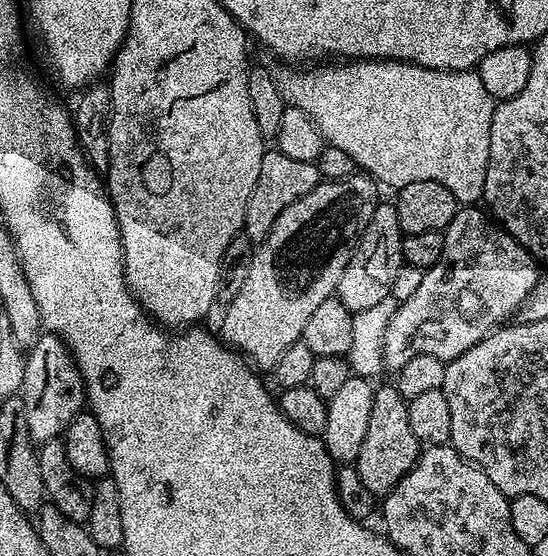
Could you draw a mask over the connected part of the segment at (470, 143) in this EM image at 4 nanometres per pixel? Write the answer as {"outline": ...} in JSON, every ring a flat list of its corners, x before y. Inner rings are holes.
{"outline":[[397,59,328,61,307,69,284,70,288,71,277,70,275,77,285,104,302,109,322,133,325,144,343,149,377,184,399,189,410,181,438,181,454,193,457,204,476,205,483,200,490,161,490,121,496,103,475,70,439,71]]}

